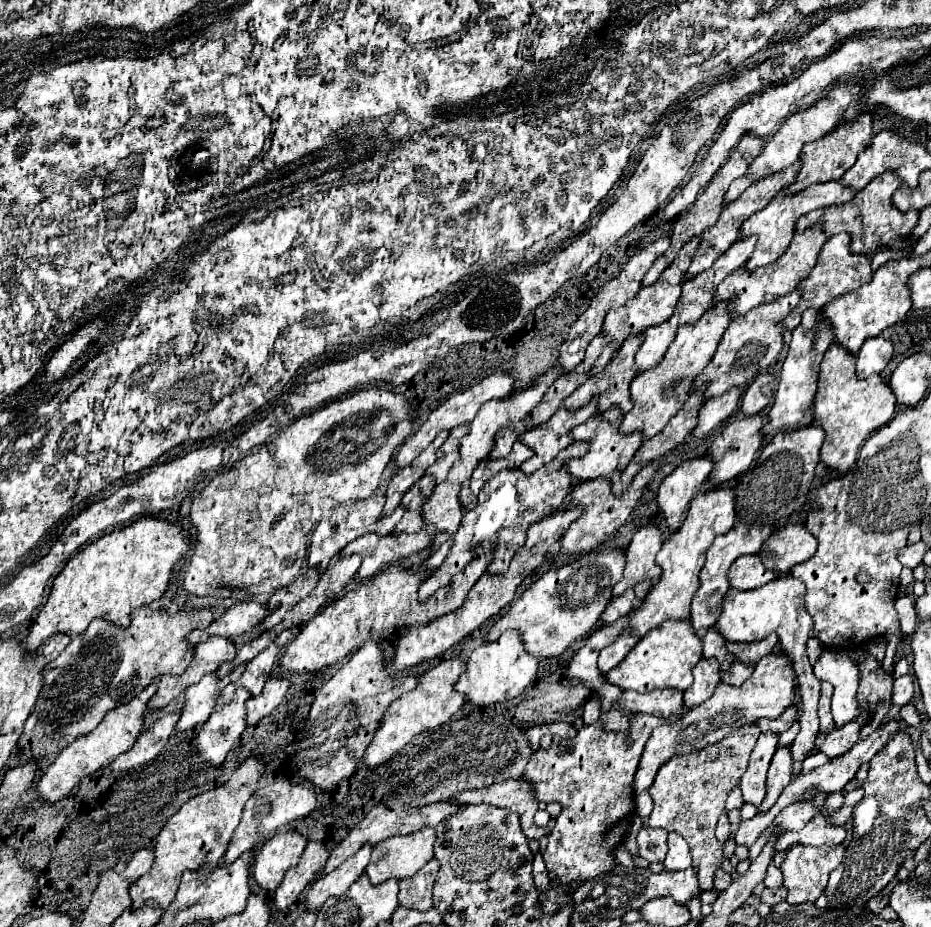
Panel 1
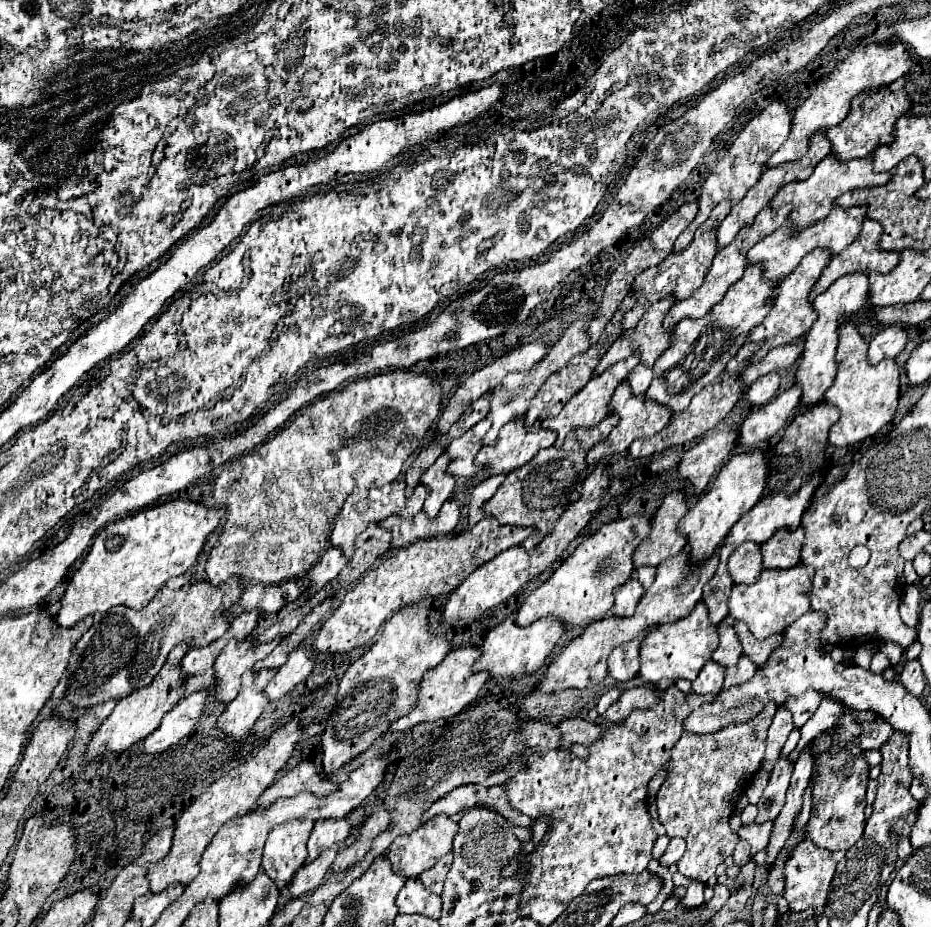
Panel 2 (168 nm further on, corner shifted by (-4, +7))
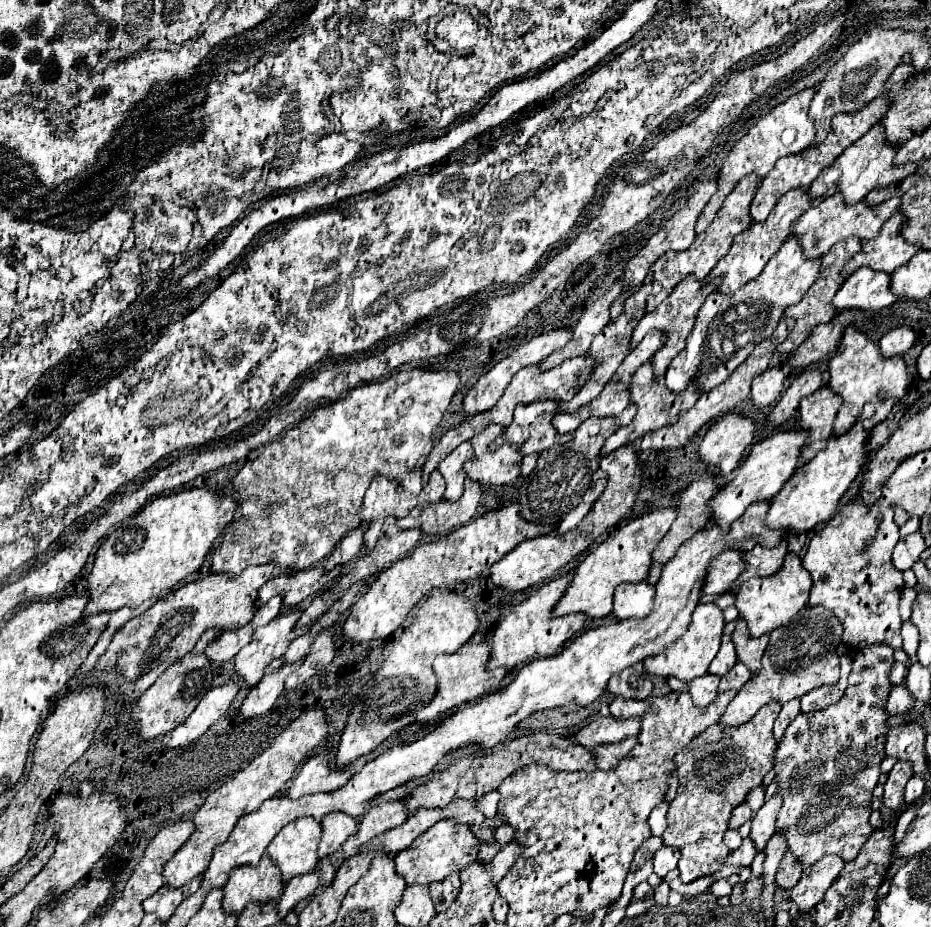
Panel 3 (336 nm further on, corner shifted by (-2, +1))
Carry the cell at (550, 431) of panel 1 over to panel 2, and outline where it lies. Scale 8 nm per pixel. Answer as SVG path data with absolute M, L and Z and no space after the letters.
M633 352L629 358L625 358L625 360L617 362L617 364L613 364L613 366L609 366L609 368L607 368L605 372L601 372L599 376L591 378L589 384L585 386L585 390L581 390L579 394L575 394L575 396L571 398L571 402L569 402L555 418L543 420L543 426L545 426L545 428L555 430L555 432L559 434L555 446L561 446L563 440L565 440L565 436L567 436L569 432L573 432L573 430L577 430L577 428L581 428L581 426L597 426L601 420L605 420L605 418L609 416L611 396L613 396L615 388L619 386L619 382L623 382L625 376L637 366L637 358L641 358L641 354L639 354L639 352Z

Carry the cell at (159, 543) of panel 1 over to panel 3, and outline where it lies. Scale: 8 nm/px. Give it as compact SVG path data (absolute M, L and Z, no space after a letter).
M205 488L155 498L99 546L87 578L89 604L83 614L113 612L123 606L137 608L147 598L159 598L171 592L187 574L201 568L215 538L231 522L235 508L237 502L233 498L221 498Z

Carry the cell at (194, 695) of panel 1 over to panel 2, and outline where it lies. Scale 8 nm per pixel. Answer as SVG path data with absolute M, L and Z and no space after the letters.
M233 638L213 666L217 670L217 686L215 686L217 698L229 704L241 688L243 672L251 668L255 662L263 660L279 642L281 638L271 642L257 642L255 638L243 638L243 640Z

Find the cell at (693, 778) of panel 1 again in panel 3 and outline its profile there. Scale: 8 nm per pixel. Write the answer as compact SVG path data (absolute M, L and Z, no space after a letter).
M769 702L749 722L737 728L721 730L717 724L709 726L675 756L679 788L675 800L669 804L663 842L681 852L679 878L683 882L693 882L701 876L713 876L715 872L723 870L727 856L731 854L723 842L731 812L745 802L747 792L759 786L763 776L773 768L777 742L771 730L779 710L779 702Z

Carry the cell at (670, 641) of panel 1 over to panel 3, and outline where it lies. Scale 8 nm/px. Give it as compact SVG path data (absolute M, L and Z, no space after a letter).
M701 602L697 604L695 612L693 612L693 620L687 628L687 632L677 640L673 642L665 652L657 654L657 656L649 656L647 660L643 660L643 666L649 674L655 674L655 676L675 676L683 682L691 682L693 678L697 676L703 676L709 668L709 664L713 662L717 650L719 650L719 644L721 644L721 634L723 634L723 626L725 626L725 620L723 620L723 612L713 604L713 602Z

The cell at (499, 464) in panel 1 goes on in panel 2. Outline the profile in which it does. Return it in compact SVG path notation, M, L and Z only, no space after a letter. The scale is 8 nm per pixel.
M525 414L517 416L515 420L511 420L504 426L495 440L495 444L483 446L475 459L476 465L486 466L486 473L488 476L495 476L499 472L511 472L519 466L523 466L525 462L529 462L541 448L547 448L547 446L553 446L555 444L555 438L557 434L553 430L545 430L539 422L531 428L531 430L525 430L524 428Z

